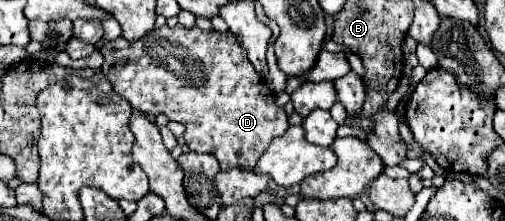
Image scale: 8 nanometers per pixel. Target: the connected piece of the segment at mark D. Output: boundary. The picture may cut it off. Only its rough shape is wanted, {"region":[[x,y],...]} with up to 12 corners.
{"region":[[232,31],[108,41],[134,109],[222,171],[290,127]]}

